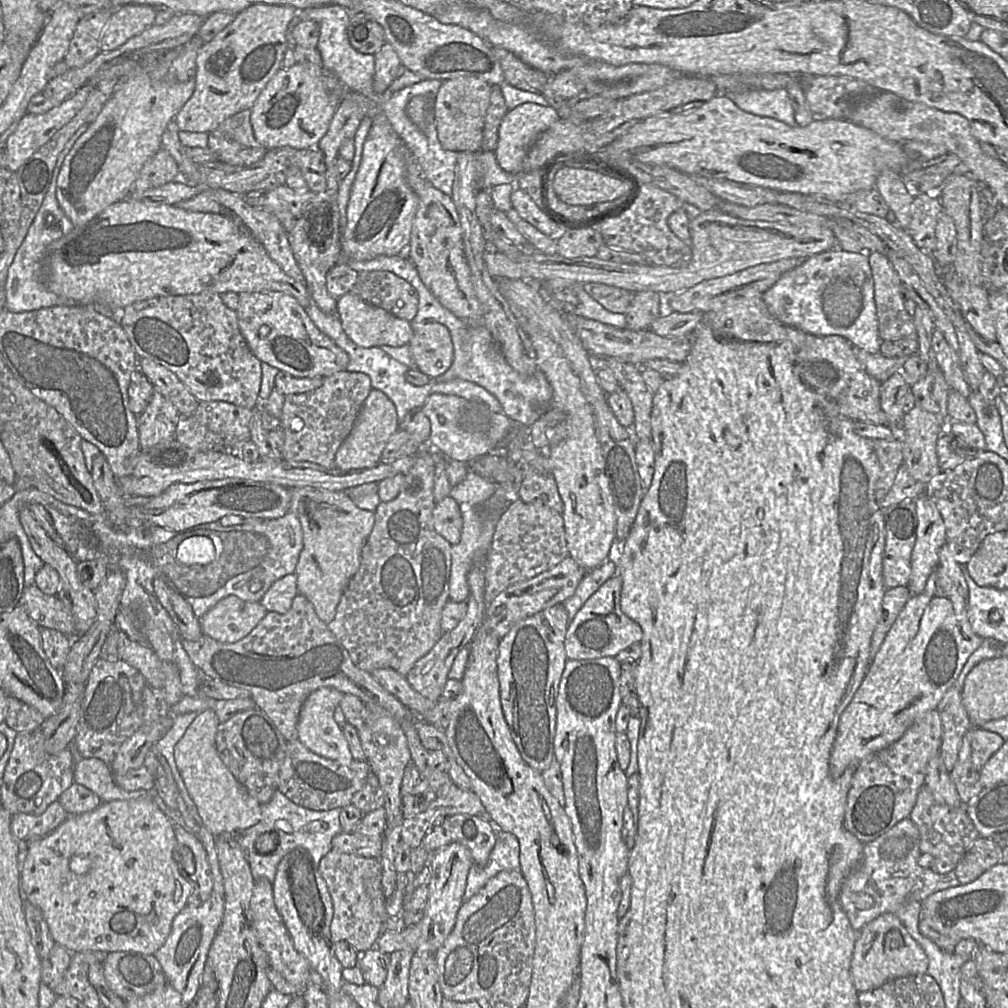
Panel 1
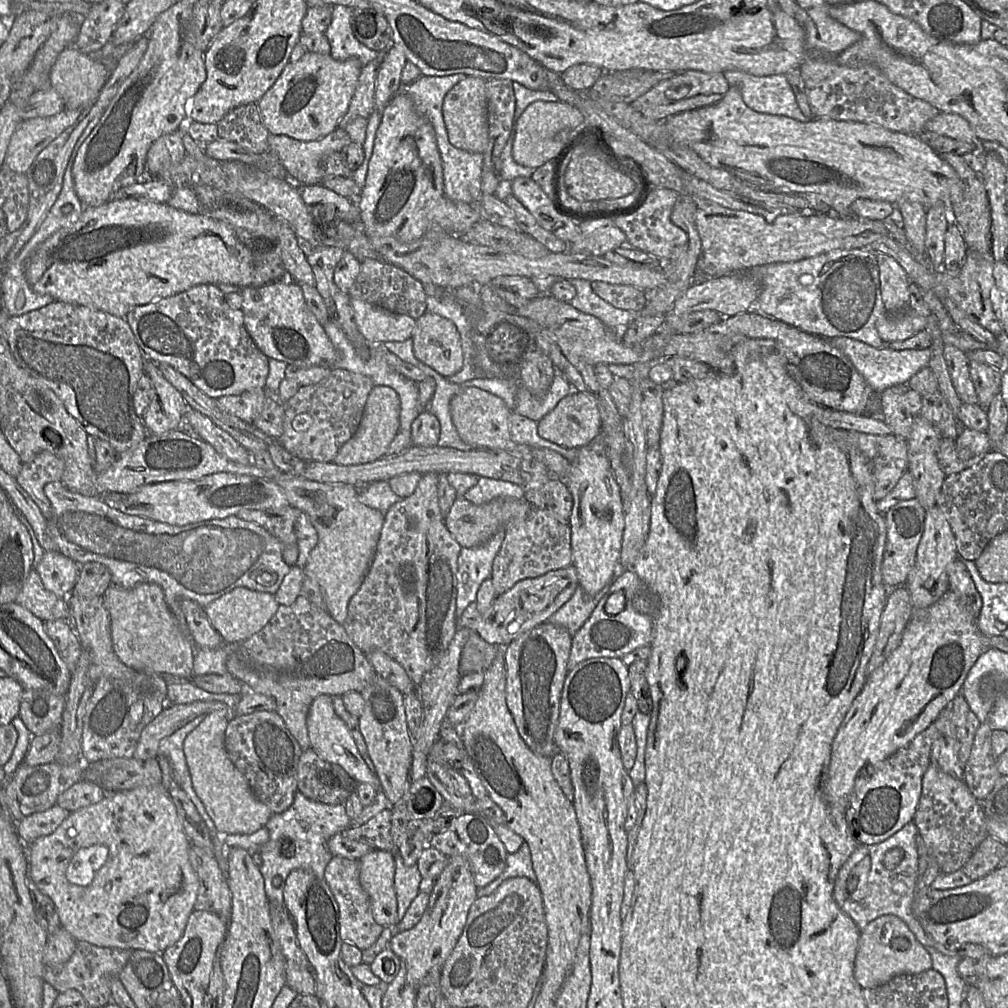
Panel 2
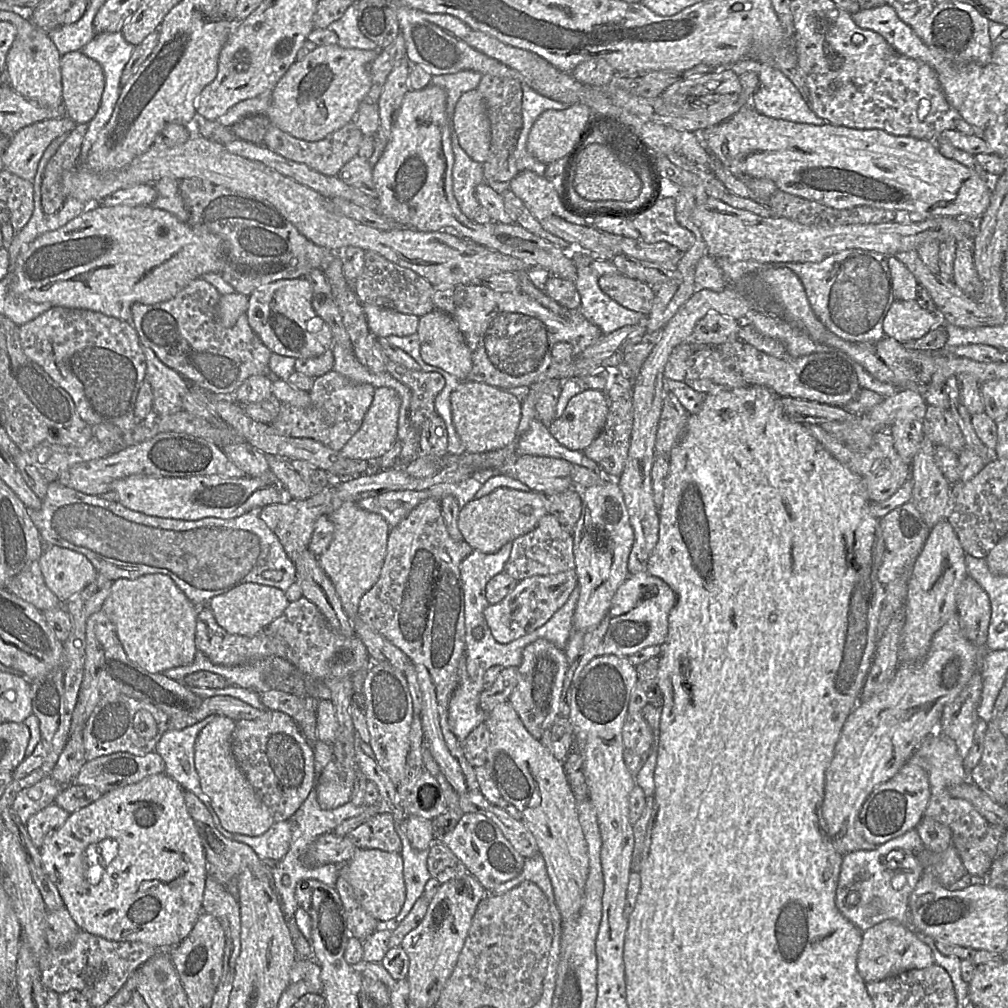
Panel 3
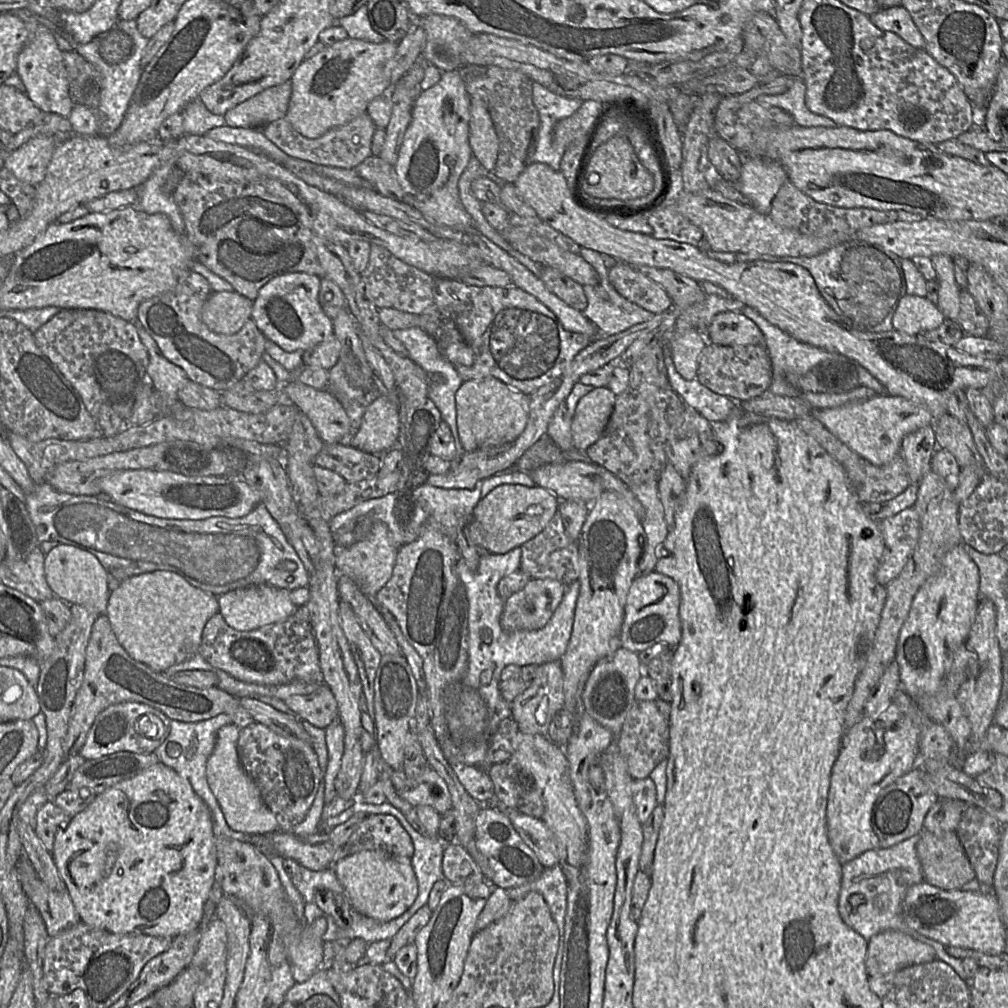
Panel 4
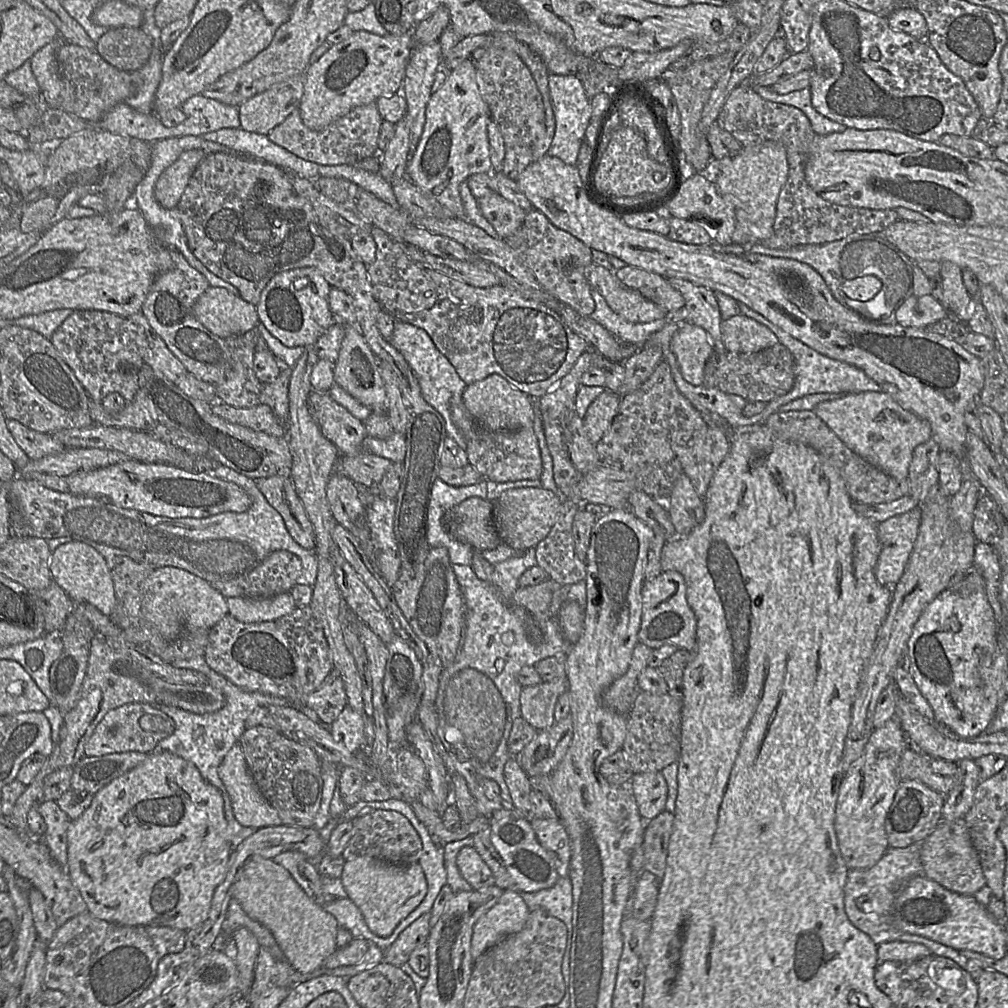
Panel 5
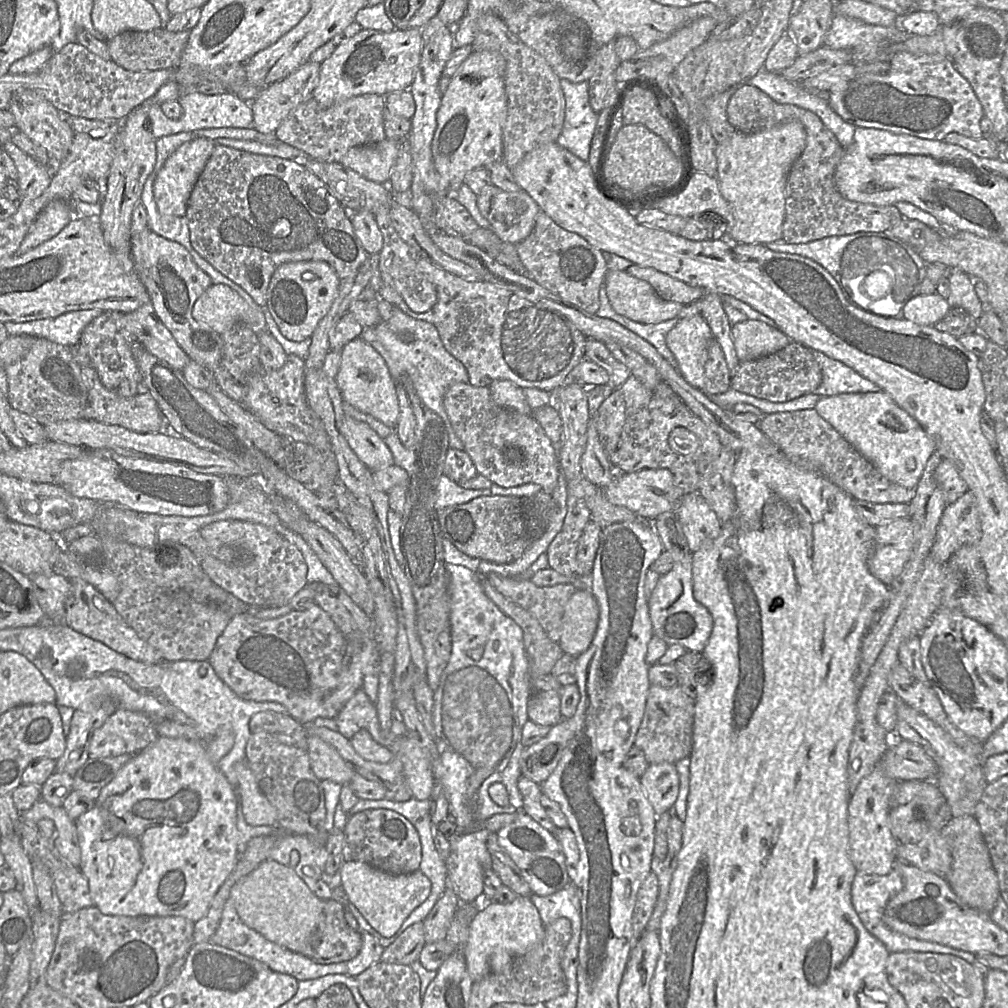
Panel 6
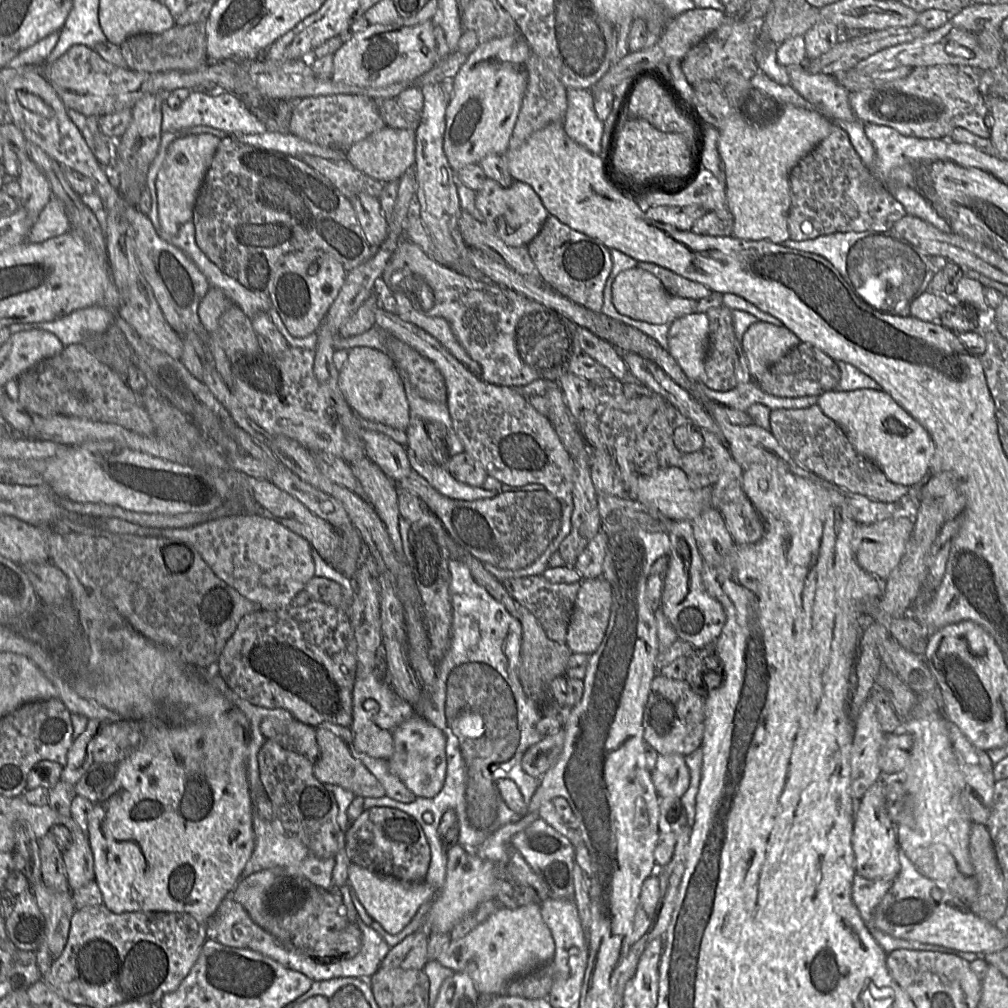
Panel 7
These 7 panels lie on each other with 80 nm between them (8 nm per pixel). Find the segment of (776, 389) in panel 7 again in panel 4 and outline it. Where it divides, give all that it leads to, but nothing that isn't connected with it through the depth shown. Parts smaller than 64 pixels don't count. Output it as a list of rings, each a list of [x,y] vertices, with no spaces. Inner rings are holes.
[[[707,343],[698,358],[696,379],[716,394],[744,402],[768,391],[772,379],[772,364],[764,345],[720,346]]]

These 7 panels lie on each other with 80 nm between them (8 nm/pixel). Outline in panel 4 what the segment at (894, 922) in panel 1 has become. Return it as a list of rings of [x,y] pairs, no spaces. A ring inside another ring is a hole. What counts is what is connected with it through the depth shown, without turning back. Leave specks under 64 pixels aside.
[[[886,930],[867,941],[865,968],[868,977],[873,977],[935,959],[936,953],[931,946],[901,931]]]

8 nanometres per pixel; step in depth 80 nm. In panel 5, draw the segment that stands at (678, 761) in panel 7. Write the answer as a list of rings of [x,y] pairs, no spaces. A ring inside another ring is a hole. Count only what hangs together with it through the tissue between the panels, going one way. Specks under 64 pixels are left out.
[[[661,771],[634,774],[629,787],[644,821],[651,821],[665,811],[668,785]]]

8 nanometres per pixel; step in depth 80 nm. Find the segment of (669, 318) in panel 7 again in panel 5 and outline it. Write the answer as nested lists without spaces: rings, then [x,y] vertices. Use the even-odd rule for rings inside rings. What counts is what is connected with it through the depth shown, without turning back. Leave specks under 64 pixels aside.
[[[592,262],[586,266],[584,274],[591,287],[604,297],[611,309],[625,319],[649,323],[665,318],[667,310],[624,285],[615,275],[615,270]]]

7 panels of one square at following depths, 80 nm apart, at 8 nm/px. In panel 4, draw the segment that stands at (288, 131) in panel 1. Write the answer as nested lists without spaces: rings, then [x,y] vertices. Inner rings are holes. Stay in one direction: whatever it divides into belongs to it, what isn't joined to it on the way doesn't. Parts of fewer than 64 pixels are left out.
[[[348,38],[327,46],[310,59],[303,61],[290,81],[292,93],[285,118],[293,128],[309,139],[319,138],[330,129],[346,124],[366,111],[367,106],[376,98],[388,93],[390,85],[389,61],[397,52],[398,43],[383,41],[371,43],[365,40]]]

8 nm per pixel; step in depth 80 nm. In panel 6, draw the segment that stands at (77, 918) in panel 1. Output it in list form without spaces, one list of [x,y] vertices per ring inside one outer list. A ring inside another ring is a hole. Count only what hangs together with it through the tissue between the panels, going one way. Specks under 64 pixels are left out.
[[[221,731],[207,744],[185,738],[159,736],[152,744],[134,755],[119,770],[112,781],[101,790],[94,807],[74,821],[81,847],[79,869],[88,880],[94,906],[103,914],[114,916],[180,916],[194,923],[207,914],[214,896],[235,868],[240,856],[237,829],[238,799],[235,787],[217,765],[218,761],[231,751],[234,742],[235,736],[232,731]]]

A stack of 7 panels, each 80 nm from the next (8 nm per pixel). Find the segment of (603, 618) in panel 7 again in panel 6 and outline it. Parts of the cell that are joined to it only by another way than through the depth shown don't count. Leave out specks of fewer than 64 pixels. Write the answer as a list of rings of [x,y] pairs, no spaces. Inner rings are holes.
[[[578,588],[566,604],[561,623],[559,645],[563,652],[579,656],[595,636],[599,606],[592,591]]]

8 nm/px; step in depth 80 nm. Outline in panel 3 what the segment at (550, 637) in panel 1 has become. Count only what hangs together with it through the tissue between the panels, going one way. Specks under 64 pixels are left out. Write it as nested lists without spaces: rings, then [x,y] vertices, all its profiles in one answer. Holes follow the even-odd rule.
[[[545,639],[534,641],[523,650],[522,662],[518,666],[518,682],[509,702],[527,731],[538,740],[562,713],[562,690],[568,668],[565,652]]]

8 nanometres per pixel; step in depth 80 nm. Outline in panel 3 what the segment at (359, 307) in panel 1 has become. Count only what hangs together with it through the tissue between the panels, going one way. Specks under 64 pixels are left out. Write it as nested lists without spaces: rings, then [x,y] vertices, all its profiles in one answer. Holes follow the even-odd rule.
[[[363,304],[370,332],[376,338],[388,338],[391,335],[409,336],[418,328],[418,316],[404,314],[370,304]]]

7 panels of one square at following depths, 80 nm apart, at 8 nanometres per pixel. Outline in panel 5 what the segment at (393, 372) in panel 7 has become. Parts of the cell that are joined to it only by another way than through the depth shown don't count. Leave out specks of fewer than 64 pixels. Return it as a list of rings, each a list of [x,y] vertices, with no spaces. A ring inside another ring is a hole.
[[[345,324],[345,336],[338,359],[335,362],[334,380],[361,404],[371,410],[386,413],[386,392],[379,372],[378,358],[367,345],[356,326]]]

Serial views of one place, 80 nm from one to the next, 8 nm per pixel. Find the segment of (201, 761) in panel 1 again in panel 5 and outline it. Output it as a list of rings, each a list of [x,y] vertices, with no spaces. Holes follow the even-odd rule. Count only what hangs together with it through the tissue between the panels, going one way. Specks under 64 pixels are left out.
[[[239,743],[229,750],[218,768],[219,777],[229,797],[235,819],[245,827],[268,828],[282,824],[277,810],[265,798],[259,789],[247,765],[243,750]]]

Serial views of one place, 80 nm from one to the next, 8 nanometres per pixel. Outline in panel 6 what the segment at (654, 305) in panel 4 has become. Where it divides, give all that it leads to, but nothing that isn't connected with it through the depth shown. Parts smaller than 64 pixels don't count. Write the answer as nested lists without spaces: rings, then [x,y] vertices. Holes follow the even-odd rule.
[[[633,264],[625,270],[629,275],[647,281],[663,300],[687,305],[700,300],[705,290],[689,285],[651,267]]]

